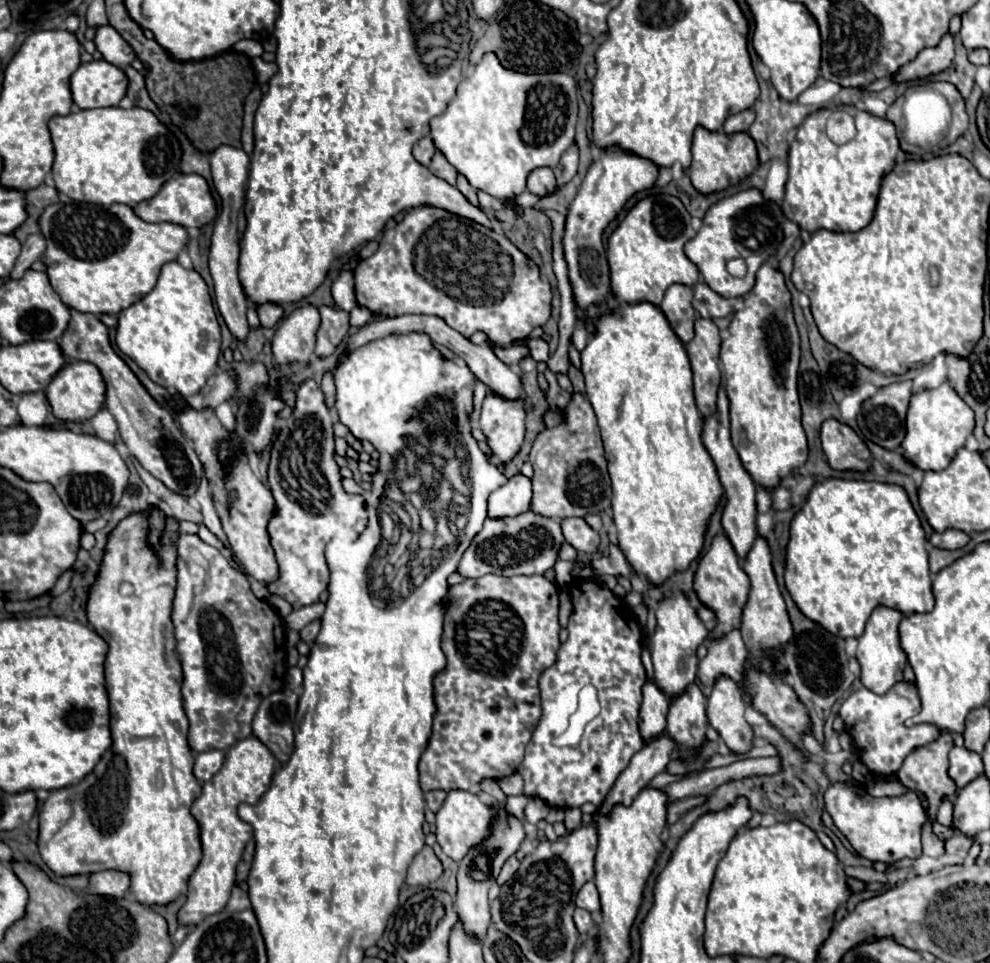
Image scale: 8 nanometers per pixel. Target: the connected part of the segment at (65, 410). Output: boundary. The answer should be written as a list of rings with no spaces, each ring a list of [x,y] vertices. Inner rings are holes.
[[[69,362],[47,386],[47,400],[53,408],[55,418],[65,422],[85,422],[93,418],[105,406],[105,384],[103,376],[91,362]]]

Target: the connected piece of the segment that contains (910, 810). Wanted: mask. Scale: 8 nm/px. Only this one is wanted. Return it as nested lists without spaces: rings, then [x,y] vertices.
[[[835,782],[825,792],[825,810],[831,814],[835,826],[847,836],[855,852],[875,862],[897,862],[901,858],[921,856],[921,826],[927,820],[925,810],[915,792],[907,792],[897,798],[873,798],[857,796],[855,782]]]

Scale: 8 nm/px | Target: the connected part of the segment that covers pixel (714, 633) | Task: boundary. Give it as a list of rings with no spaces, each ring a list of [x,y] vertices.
[[[721,532],[711,540],[711,546],[705,550],[705,554],[699,558],[697,570],[695,570],[695,578],[693,578],[693,590],[697,592],[697,598],[711,608],[717,614],[719,624],[709,632],[709,638],[717,638],[733,628],[739,628],[741,624],[741,610],[747,602],[747,594],[749,594],[749,580],[747,574],[743,572],[739,558],[735,554],[735,548],[731,546],[729,538]]]

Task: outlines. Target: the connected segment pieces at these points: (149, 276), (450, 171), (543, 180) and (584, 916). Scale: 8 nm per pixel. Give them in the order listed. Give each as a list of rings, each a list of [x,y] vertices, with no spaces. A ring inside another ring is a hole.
[[[61,194],[61,202],[45,208],[39,226],[47,238],[45,264],[51,286],[65,306],[93,314],[119,314],[121,310],[139,302],[157,284],[161,268],[167,262],[177,260],[179,252],[187,244],[187,228],[179,224],[149,224],[141,220],[127,204],[113,204],[109,210],[105,210],[103,206],[75,202],[65,194]]]
[[[439,150],[435,152],[435,156],[433,156],[431,164],[429,164],[429,170],[431,170],[435,176],[439,176],[439,178],[443,178],[443,180],[447,180],[449,184],[453,184],[453,186],[455,186],[457,170],[447,162],[447,158],[445,158]]]
[[[535,168],[527,176],[527,190],[537,196],[545,196],[553,188],[555,188],[555,176],[551,168]]]
[[[581,908],[575,910],[575,924],[577,924],[577,930],[579,930],[581,934],[589,934],[589,932],[593,932],[593,928],[595,928],[595,922],[593,922],[591,914],[589,914],[587,910],[581,910]]]

